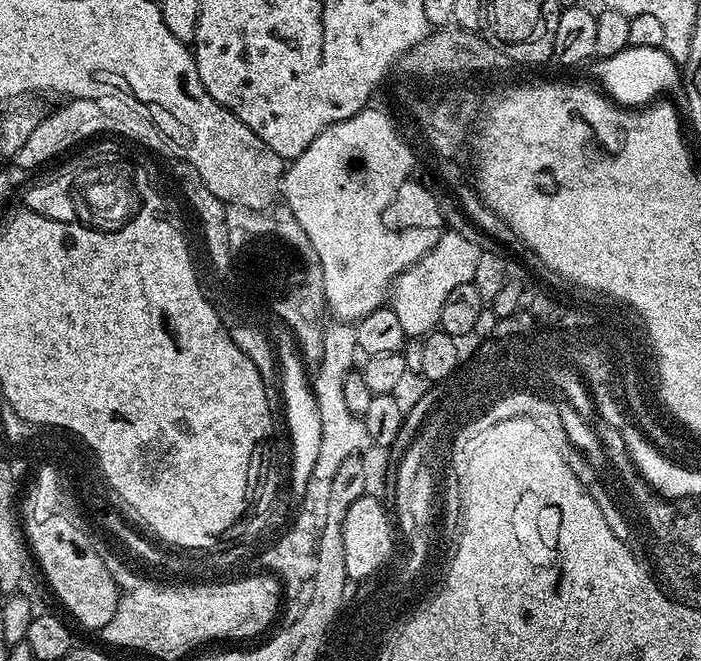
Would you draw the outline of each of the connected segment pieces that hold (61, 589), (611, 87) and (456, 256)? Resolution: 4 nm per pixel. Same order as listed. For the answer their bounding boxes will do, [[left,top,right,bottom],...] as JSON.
[[22,474,116,630],[592,45,682,107],[390,230,482,338]]

